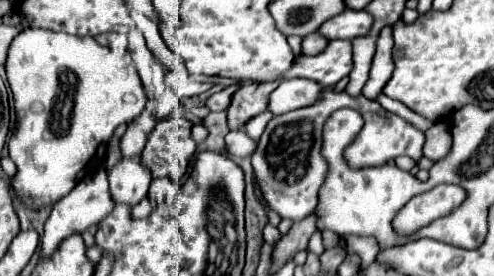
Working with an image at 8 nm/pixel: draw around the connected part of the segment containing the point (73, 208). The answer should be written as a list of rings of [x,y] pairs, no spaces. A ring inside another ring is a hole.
[[[98,169],[90,175],[86,175],[64,199],[60,199],[54,205],[54,209],[52,209],[52,213],[44,225],[44,239],[40,243],[40,259],[54,255],[66,237],[70,237],[74,233],[84,233],[88,227],[98,225],[106,215],[110,215],[112,209],[114,209],[114,201],[110,199],[110,187],[108,187],[106,171]]]

